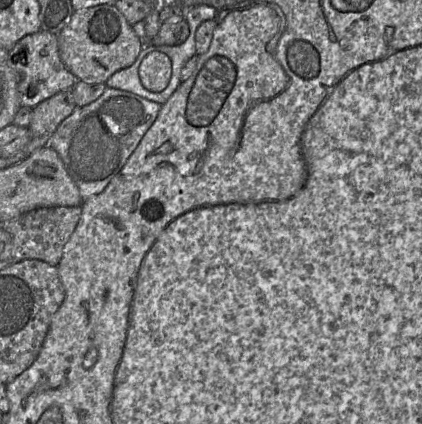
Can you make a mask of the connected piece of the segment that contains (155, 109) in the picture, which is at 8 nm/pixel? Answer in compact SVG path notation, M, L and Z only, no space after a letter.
M106 87L98 99L86 106L76 106L72 114L59 124L49 140L49 146L58 153L63 161L66 170L79 189L82 201L101 193L120 172L154 123L160 108L159 103L132 92Z

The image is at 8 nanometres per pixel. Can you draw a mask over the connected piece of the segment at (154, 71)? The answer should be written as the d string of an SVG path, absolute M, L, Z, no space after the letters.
M152 51L142 60L138 73L145 89L161 92L168 86L171 79L171 60L162 52Z

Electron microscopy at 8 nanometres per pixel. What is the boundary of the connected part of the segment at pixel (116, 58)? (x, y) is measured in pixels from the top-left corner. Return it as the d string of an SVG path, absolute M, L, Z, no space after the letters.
M102 4L75 11L69 24L58 35L58 46L62 62L76 80L106 84L115 72L133 65L143 48L143 41L114 4Z

